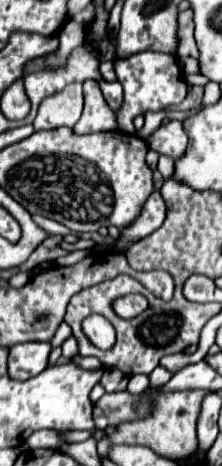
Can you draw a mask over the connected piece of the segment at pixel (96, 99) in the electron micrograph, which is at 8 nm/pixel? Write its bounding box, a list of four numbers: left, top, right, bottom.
[71,80,117,136]

